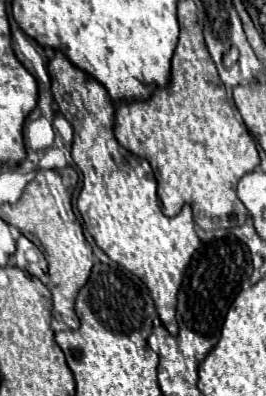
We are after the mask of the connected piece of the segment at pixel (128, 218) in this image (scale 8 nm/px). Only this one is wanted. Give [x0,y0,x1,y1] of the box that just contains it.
[48,51,200,335]

